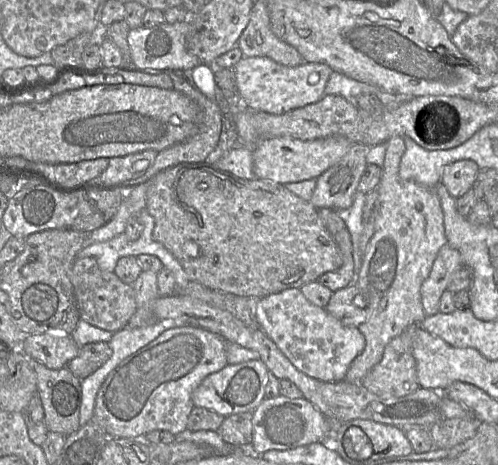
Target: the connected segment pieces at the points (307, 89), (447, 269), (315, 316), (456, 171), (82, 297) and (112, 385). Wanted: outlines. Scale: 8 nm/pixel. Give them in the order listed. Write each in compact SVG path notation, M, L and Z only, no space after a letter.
M243 57L235 64L238 94L244 106L269 114L280 115L318 102L333 70L326 64L306 63L288 67L266 57Z
M448 243L439 250L430 274L420 290L421 302L427 317L439 312L441 296L447 290L452 275L463 267L460 253Z
M291 288L258 299L255 317L259 328L300 372L322 382L341 382L366 342L357 327L343 325L325 308L310 303L300 289Z
M463 159L444 166L441 183L458 199L473 188L480 168L476 162Z
M92 257L77 258L71 269L71 283L80 319L115 333L125 328L137 309L133 286L122 282L114 272L102 271Z
M194 326L172 327L155 340L121 361L107 376L95 401L91 421L99 425L108 437L142 438L153 430L177 435L187 429L188 417L194 408L191 395L210 374L227 365L226 341L219 335Z

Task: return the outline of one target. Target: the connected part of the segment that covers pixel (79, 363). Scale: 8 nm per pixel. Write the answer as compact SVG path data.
M92 342L80 348L78 356L66 365L77 378L84 379L99 369L112 355L107 343Z

